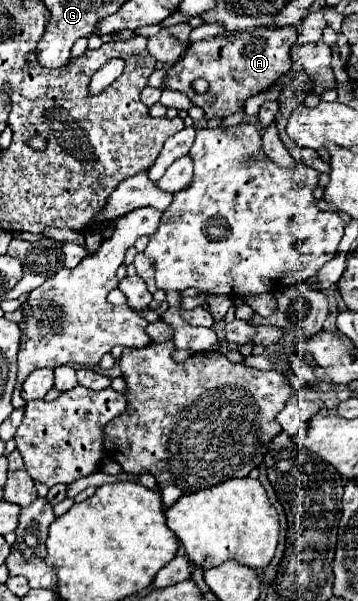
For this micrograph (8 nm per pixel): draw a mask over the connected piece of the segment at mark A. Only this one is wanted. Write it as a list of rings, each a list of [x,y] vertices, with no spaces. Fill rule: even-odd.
[[[294,25],[280,29],[252,29],[240,33],[224,33],[210,39],[190,43],[188,51],[168,69],[168,89],[186,93],[194,105],[206,111],[206,119],[228,117],[240,109],[244,99],[268,89],[286,71],[286,53],[296,43],[298,31]],[[194,79],[206,79],[208,91],[196,93],[192,89]]]

